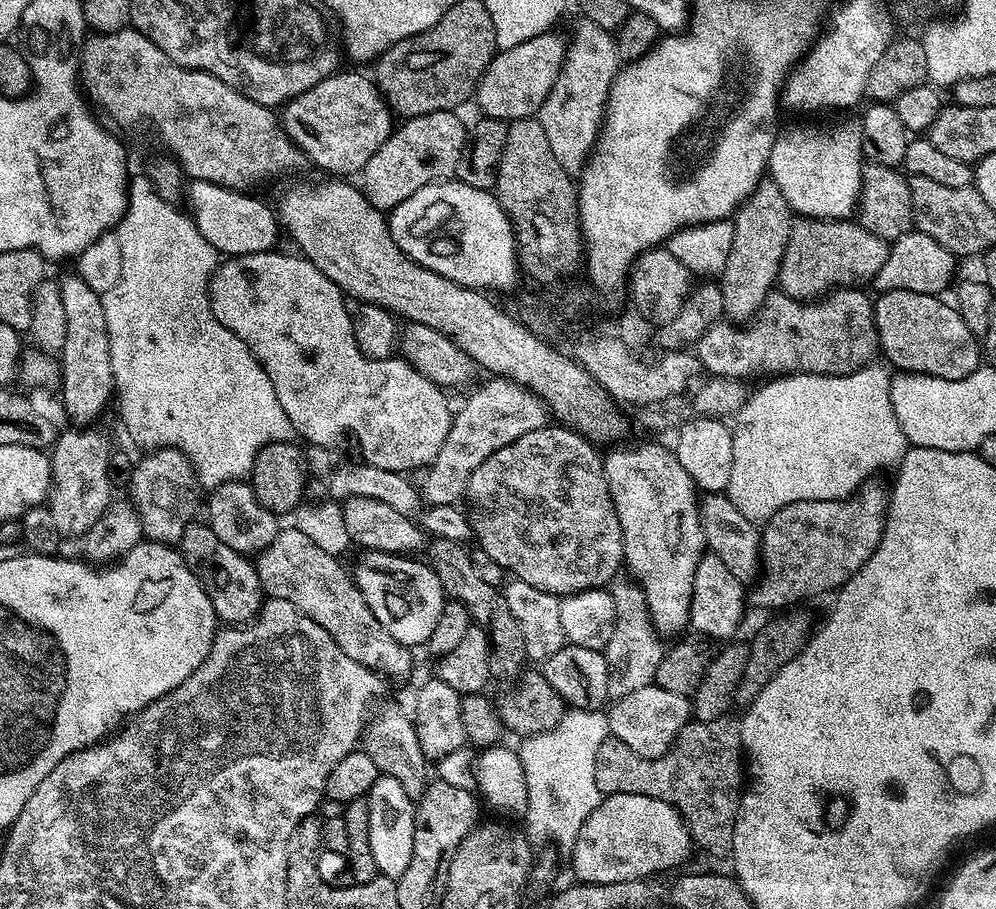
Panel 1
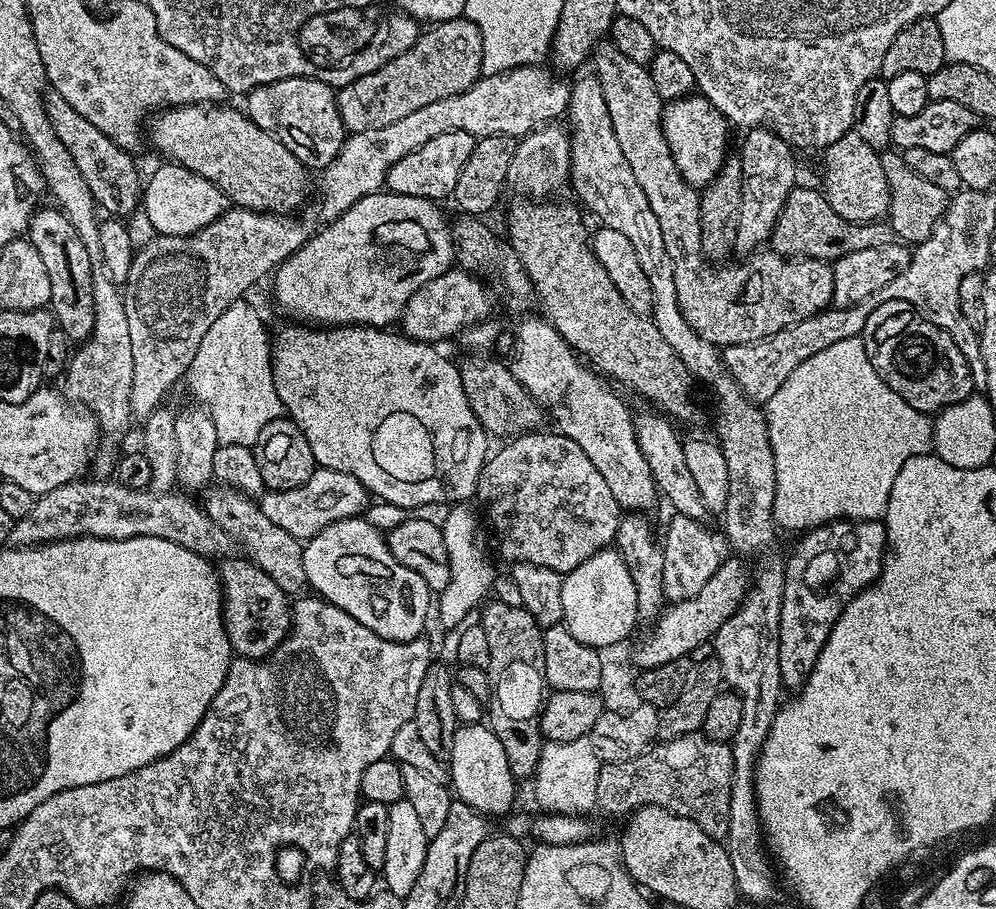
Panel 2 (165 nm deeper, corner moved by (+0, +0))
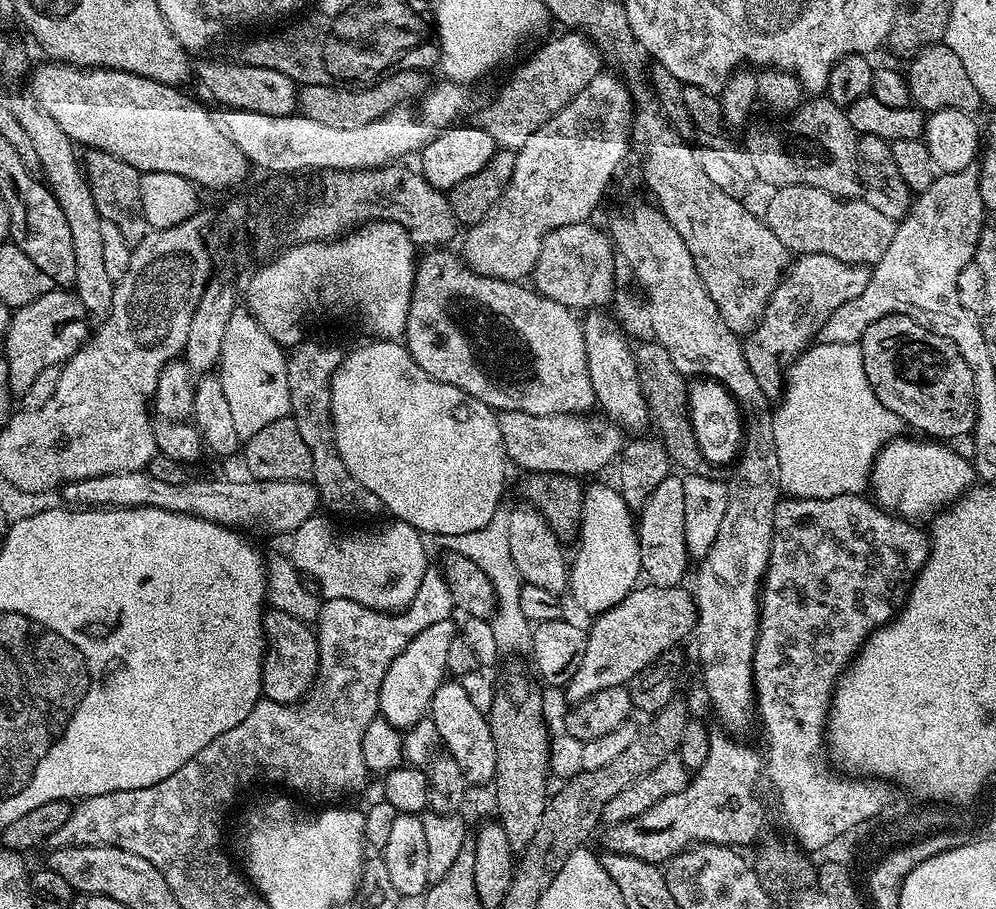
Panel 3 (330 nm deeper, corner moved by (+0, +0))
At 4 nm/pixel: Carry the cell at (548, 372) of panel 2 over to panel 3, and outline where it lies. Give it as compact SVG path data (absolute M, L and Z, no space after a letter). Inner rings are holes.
M432 250L428 257L419 261L416 269L416 280L412 283L412 294L410 298L410 310L406 330L402 337L408 353L430 374L435 380L441 380L448 385L458 386L462 391L478 398L482 403L493 410L525 411L532 415L566 415L568 413L588 414L596 404L594 386L590 386L590 370L588 369L588 351L584 342L584 329L577 313L571 308L562 306L550 298L541 296L539 292L531 287L523 288L525 285L511 280L499 280L489 276L480 276L471 268L462 263L459 255L451 256L448 250Z

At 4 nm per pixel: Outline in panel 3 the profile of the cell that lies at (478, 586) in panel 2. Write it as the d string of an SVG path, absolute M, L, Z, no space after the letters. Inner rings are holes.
M449 618L434 622L434 626L426 626L426 630L422 630L420 636L415 636L406 646L406 650L402 650L402 654L398 654L394 662L390 662L386 678L382 678L379 711L379 715L390 726L407 730L415 728L425 719L426 713L431 709L434 694L446 680L446 650L458 634L458 624L454 621L455 619Z

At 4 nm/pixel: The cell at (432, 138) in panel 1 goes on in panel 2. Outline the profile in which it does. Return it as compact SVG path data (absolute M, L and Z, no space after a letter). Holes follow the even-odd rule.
M450 130L450 134L438 134L438 138L430 138L426 146L418 146L418 150L406 154L406 158L390 166L387 191L437 202L447 201L454 186L458 186L458 174L462 174L462 166L466 166L470 150L474 150L476 142L477 137L466 134L466 130Z

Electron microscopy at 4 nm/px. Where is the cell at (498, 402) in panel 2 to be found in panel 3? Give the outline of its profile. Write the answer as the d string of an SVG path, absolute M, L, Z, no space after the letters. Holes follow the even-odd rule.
M505 409L499 413L497 420L509 461L529 473L564 474L584 478L586 474L600 471L611 461L613 463L624 445L624 434L619 425L597 426L594 421L577 413L546 416Z

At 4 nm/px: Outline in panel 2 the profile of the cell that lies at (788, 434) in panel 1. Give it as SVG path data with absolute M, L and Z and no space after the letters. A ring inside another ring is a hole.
M860 336L842 338L814 358L806 358L766 405L770 446L774 450L774 510L777 529L807 530L832 520L880 520L890 502L890 486L902 470L906 458L926 456L933 451L933 421L929 413L914 410L906 398L894 394L890 386L870 366L866 346Z

